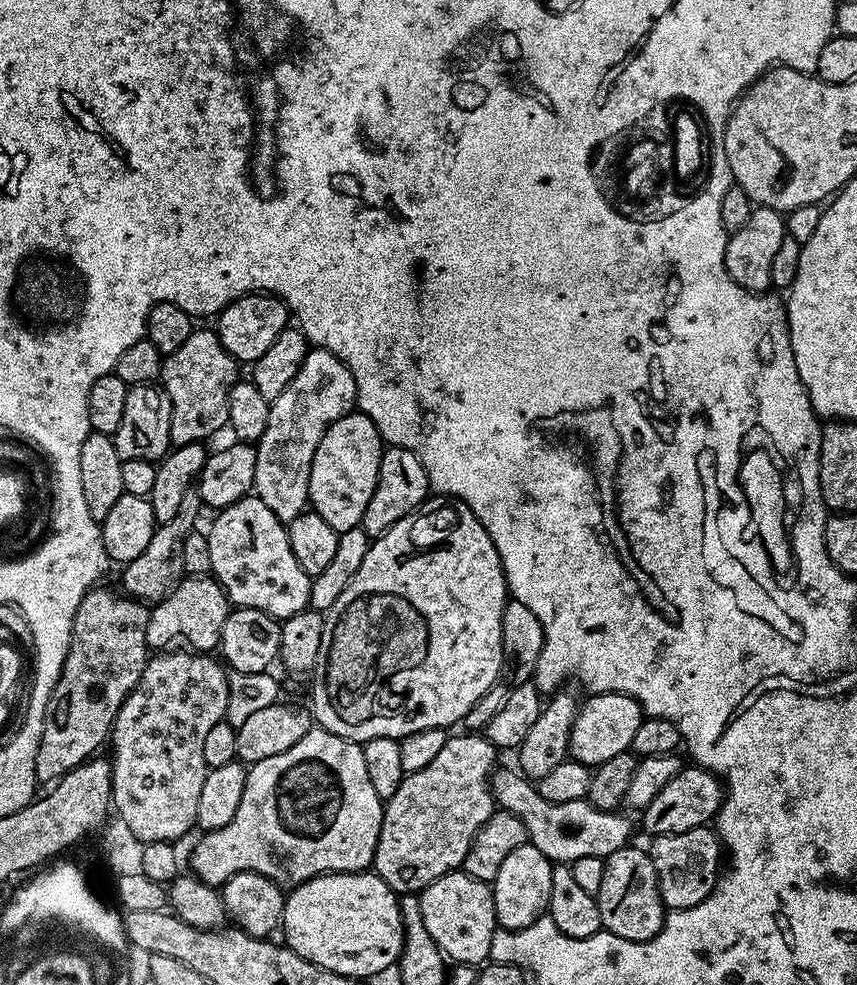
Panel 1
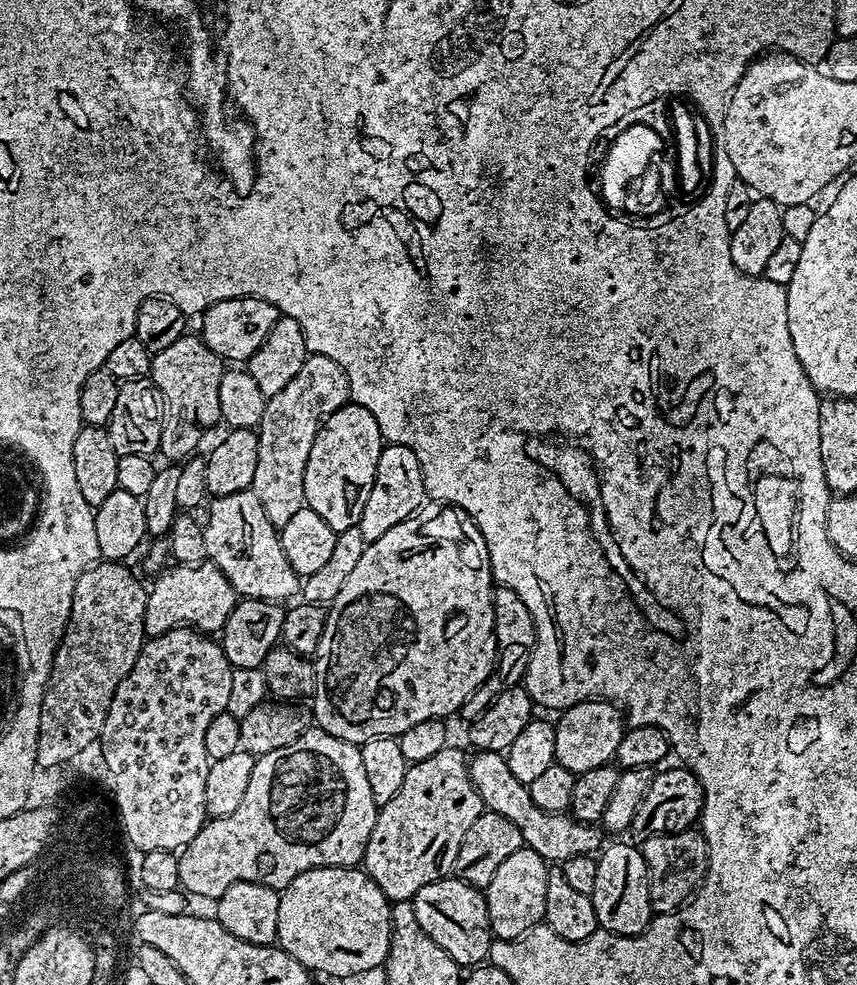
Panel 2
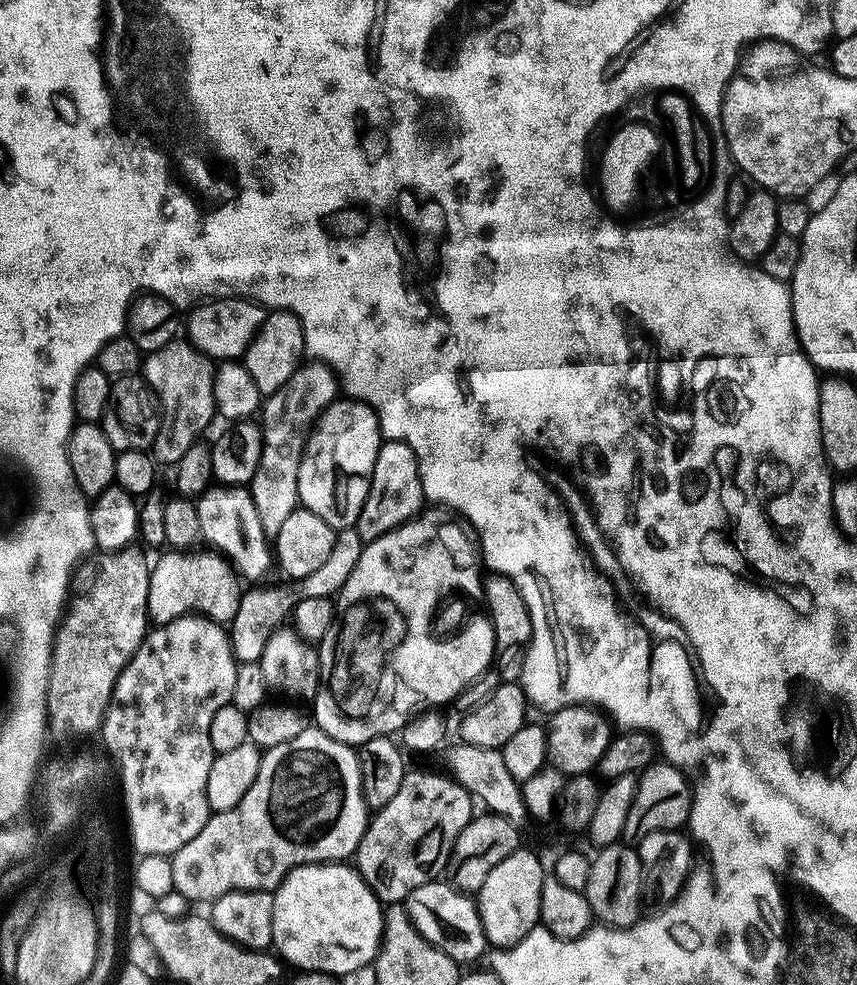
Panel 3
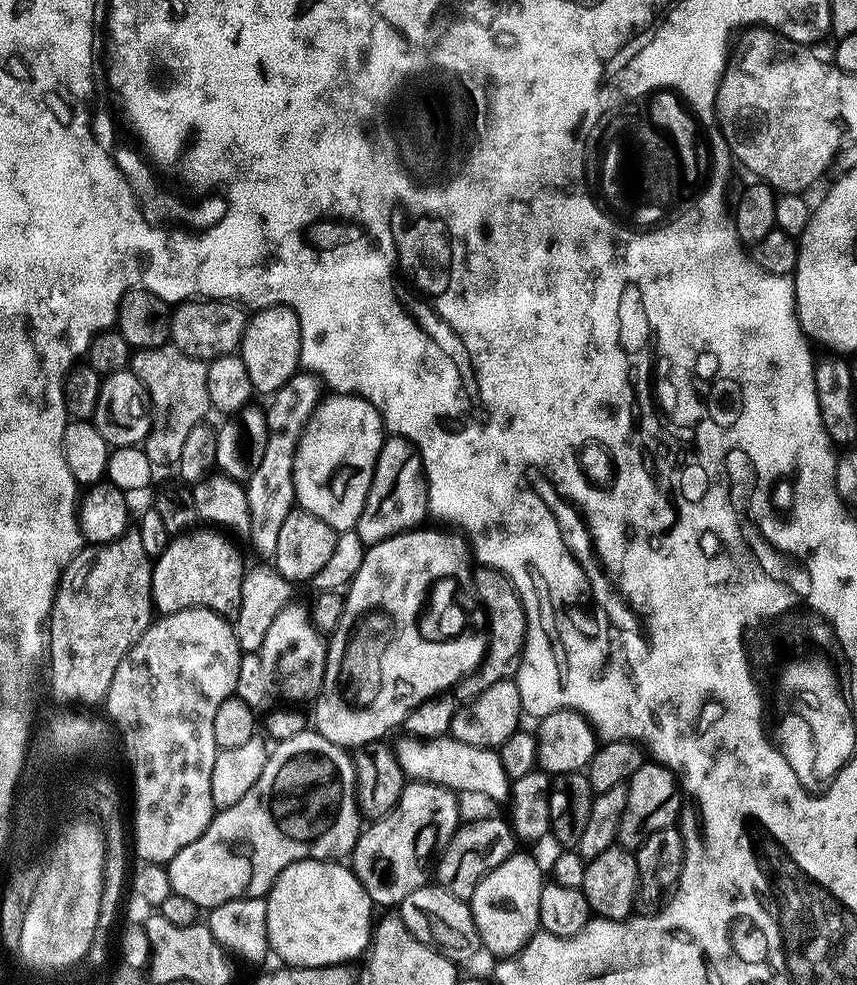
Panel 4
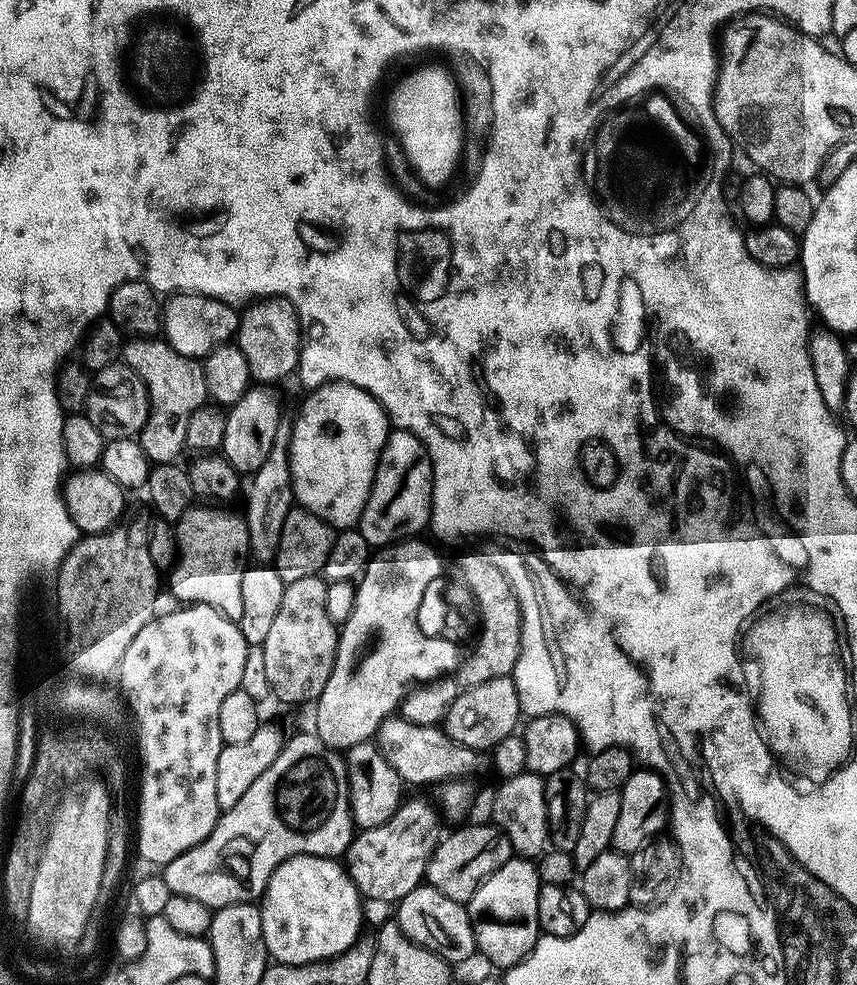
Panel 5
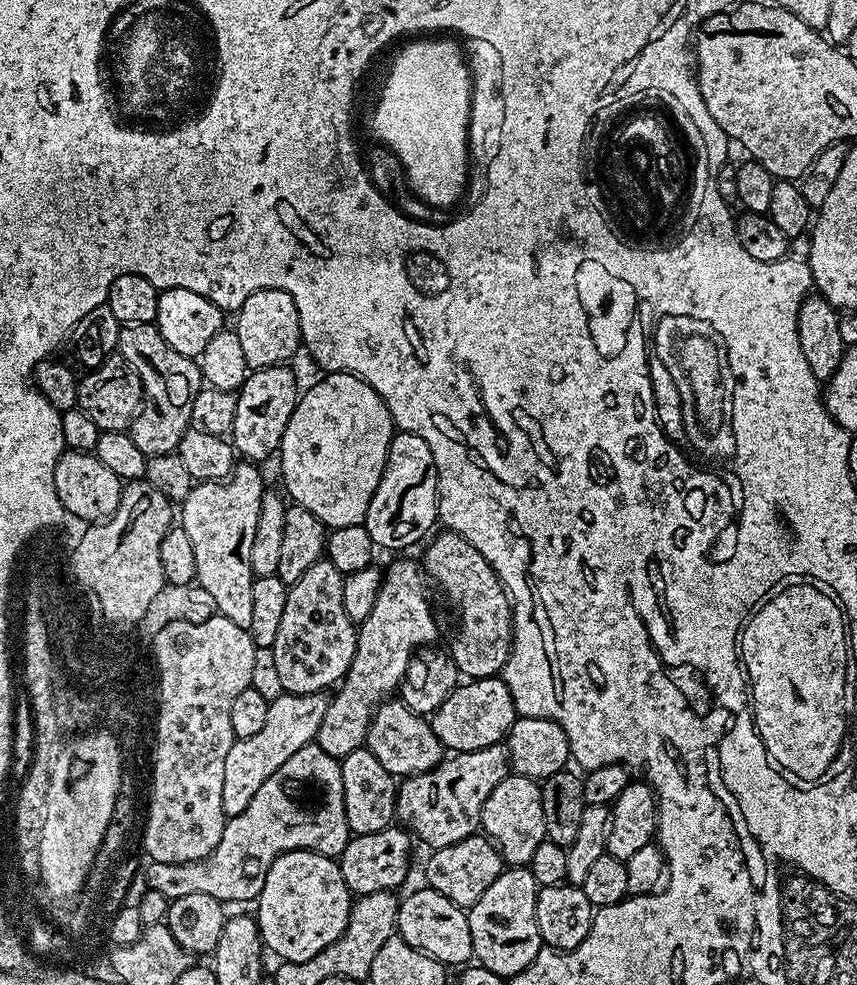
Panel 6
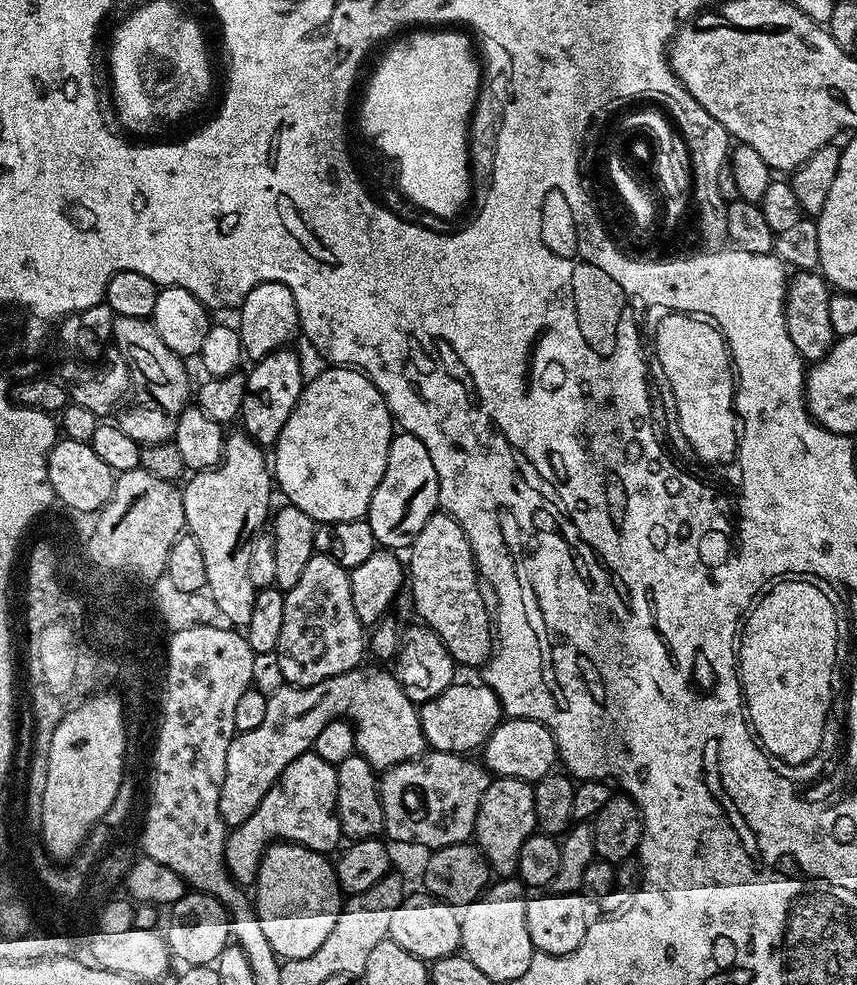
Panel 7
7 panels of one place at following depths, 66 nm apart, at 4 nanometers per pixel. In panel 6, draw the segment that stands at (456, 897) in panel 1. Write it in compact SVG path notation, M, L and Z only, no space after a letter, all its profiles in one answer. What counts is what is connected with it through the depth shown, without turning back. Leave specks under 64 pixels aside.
M421 886L417 892L412 892L400 900L400 909L396 915L396 932L410 946L425 952L439 964L464 966L473 959L467 911L450 902L450 898L442 898L442 894L438 894L433 888Z

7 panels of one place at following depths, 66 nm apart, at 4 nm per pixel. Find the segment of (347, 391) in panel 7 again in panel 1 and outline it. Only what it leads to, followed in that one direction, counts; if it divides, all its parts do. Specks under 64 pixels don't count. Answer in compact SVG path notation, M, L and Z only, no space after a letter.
M353 410L348 415L338 418L322 434L322 442L318 442L318 450L314 450L314 459L310 466L309 501L314 505L315 512L330 526L337 530L357 527L363 521L364 505L370 502L372 488L378 482L380 473L380 457L382 455L382 441L380 432L370 422L370 418L358 410Z

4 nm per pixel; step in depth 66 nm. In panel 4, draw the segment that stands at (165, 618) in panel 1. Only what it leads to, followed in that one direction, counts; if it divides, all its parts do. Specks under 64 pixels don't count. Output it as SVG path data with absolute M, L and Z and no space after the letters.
M189 530L169 539L168 549L155 557L152 566L152 599L157 609L165 613L183 608L209 608L222 617L235 617L240 608L242 582L246 563L240 552L220 530L195 532Z

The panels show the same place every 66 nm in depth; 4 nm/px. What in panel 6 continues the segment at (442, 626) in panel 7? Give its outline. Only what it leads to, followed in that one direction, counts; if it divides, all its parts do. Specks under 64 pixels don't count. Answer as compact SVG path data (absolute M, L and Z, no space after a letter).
M437 531L427 544L428 549L422 559L423 571L432 575L433 582L448 595L449 602L460 615L460 629L450 649L454 666L460 671L461 677L468 680L500 676L508 655L512 653L512 602L504 591L504 585L486 558L482 558L482 554L478 554L478 550L474 550L474 546L458 533Z

